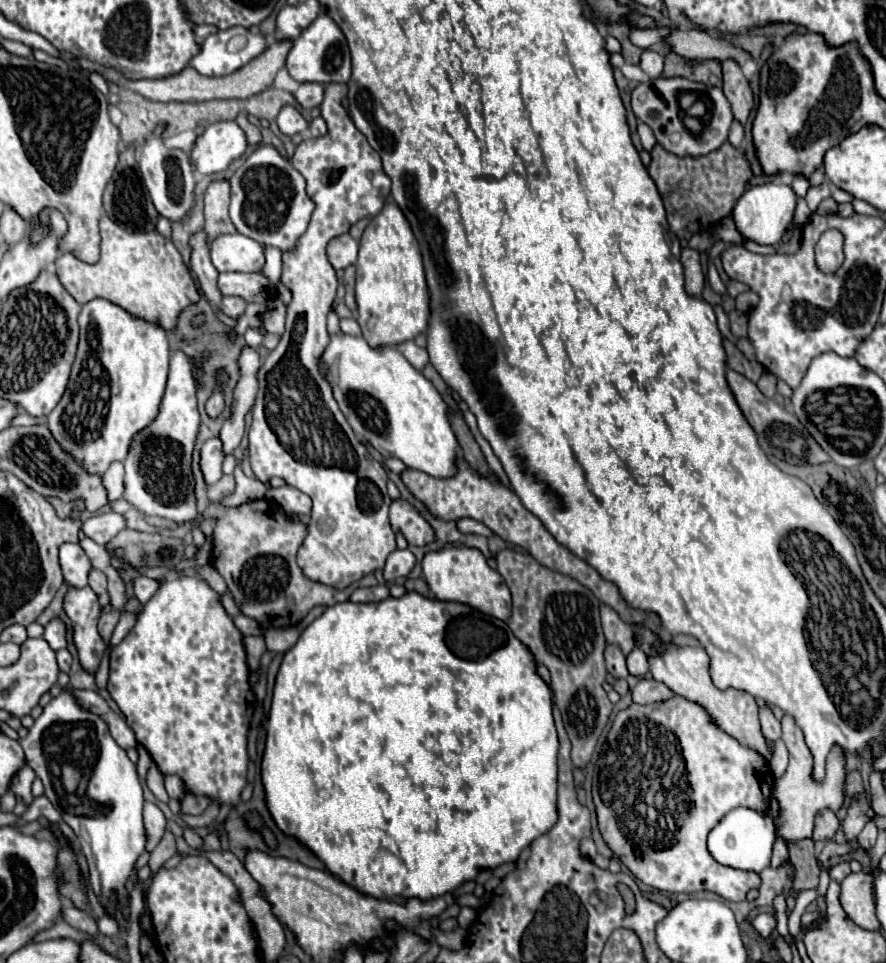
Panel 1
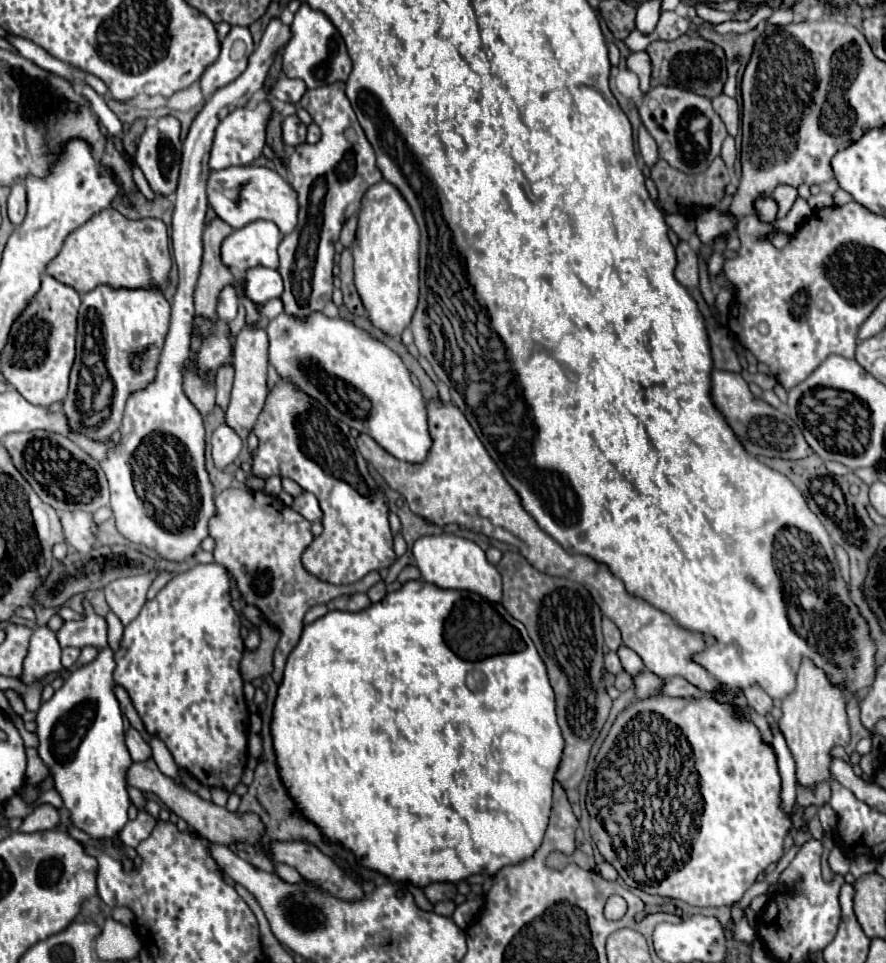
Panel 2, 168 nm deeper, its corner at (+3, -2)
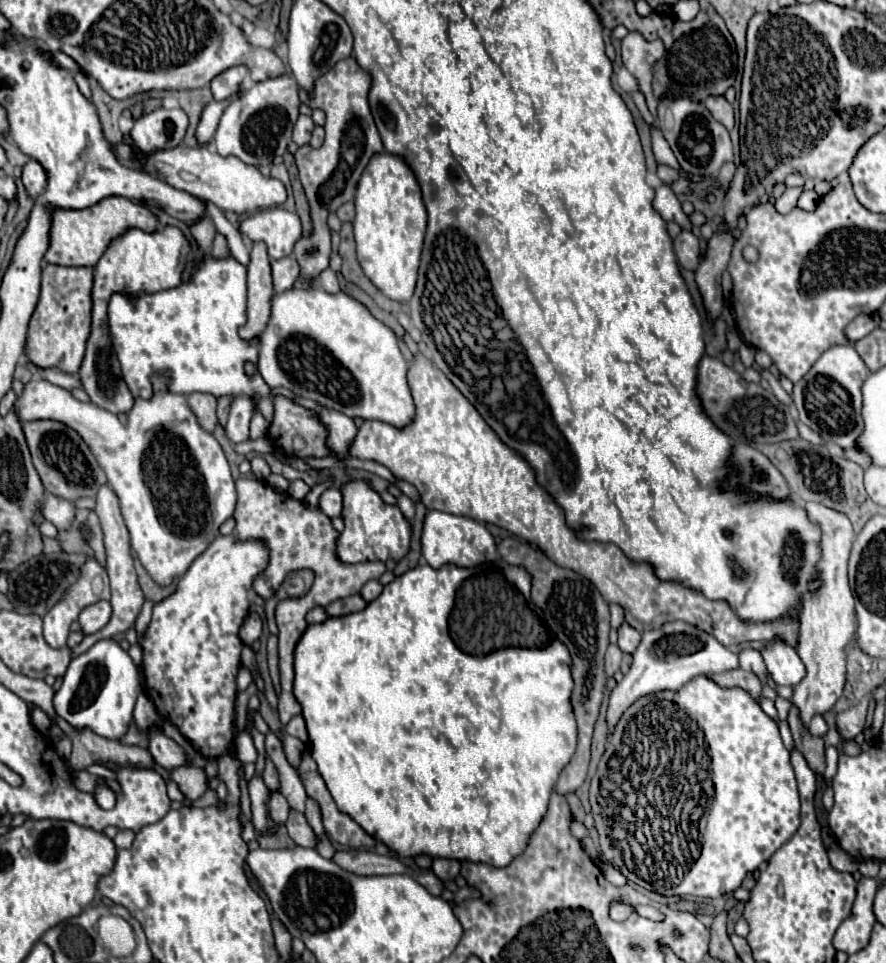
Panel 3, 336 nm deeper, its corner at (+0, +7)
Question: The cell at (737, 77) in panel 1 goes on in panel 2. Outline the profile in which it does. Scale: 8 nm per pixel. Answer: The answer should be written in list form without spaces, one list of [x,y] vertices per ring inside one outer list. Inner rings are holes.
[[[719,94],[711,100],[713,104],[713,110],[719,114],[719,118],[723,120],[727,132],[731,136],[737,136],[737,130],[739,130],[739,106],[735,102],[735,98],[729,98],[725,94]]]

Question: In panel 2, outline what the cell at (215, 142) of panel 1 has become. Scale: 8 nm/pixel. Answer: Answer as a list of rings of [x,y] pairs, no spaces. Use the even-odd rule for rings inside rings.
[[[263,100],[255,108],[237,108],[227,118],[223,118],[219,122],[217,130],[215,130],[215,140],[213,140],[213,148],[211,148],[209,168],[223,170],[223,168],[229,168],[229,166],[251,164],[257,158],[261,158],[263,146],[265,146],[265,130],[267,130],[271,114],[273,114],[271,102]]]

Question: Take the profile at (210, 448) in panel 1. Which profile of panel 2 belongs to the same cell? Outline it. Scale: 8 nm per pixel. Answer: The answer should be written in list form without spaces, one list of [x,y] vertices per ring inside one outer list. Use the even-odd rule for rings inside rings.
[[[221,424],[213,432],[211,444],[213,444],[213,460],[219,468],[227,468],[231,462],[235,462],[235,458],[243,448],[243,440],[227,424]]]

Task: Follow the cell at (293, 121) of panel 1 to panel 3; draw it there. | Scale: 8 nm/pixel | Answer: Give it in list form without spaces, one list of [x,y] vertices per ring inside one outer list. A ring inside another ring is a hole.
[[[300,115],[292,129],[292,139],[296,145],[306,145],[310,141],[310,133],[314,129],[314,121],[308,115]]]

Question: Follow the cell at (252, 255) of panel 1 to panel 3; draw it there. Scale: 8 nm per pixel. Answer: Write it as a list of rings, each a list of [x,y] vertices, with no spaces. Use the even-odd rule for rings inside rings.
[[[264,209],[240,221],[240,233],[252,243],[266,243],[270,259],[282,259],[292,253],[294,241],[302,235],[298,215],[286,209]]]

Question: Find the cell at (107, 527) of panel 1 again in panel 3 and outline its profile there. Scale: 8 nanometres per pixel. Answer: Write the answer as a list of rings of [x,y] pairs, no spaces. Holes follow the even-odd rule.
[[[46,493],[42,515],[48,521],[52,521],[58,527],[58,531],[64,531],[64,529],[70,529],[74,523],[76,505],[68,499],[60,499],[60,497],[54,497],[52,493]]]

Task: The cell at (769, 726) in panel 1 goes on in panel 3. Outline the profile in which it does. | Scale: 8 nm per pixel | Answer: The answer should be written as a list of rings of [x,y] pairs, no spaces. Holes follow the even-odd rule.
[[[744,649],[744,651],[740,651],[740,667],[746,669],[746,671],[752,671],[762,681],[762,685],[768,683],[766,665],[762,661],[762,655],[756,649]]]

